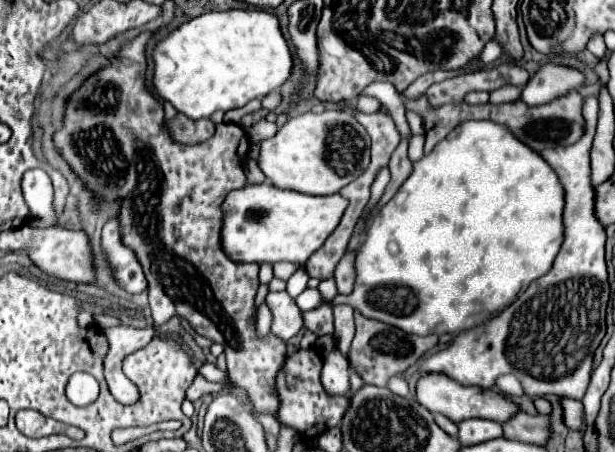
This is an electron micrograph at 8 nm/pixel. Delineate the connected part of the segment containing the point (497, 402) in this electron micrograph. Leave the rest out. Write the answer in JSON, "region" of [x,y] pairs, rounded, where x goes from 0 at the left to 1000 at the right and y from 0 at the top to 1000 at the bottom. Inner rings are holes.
{"region":[[[696,825],[696,830],[680,838],[676,883],[696,909],[715,914],[715,918],[735,927],[738,936],[748,936],[748,931],[767,927],[767,923],[800,927],[800,931],[820,936],[823,927],[829,927],[846,905],[839,892],[833,892],[823,874],[816,874],[810,865],[787,865],[780,856],[754,856],[754,852],[741,847],[738,838],[728,838],[728,830],[709,830],[709,825]]]}

